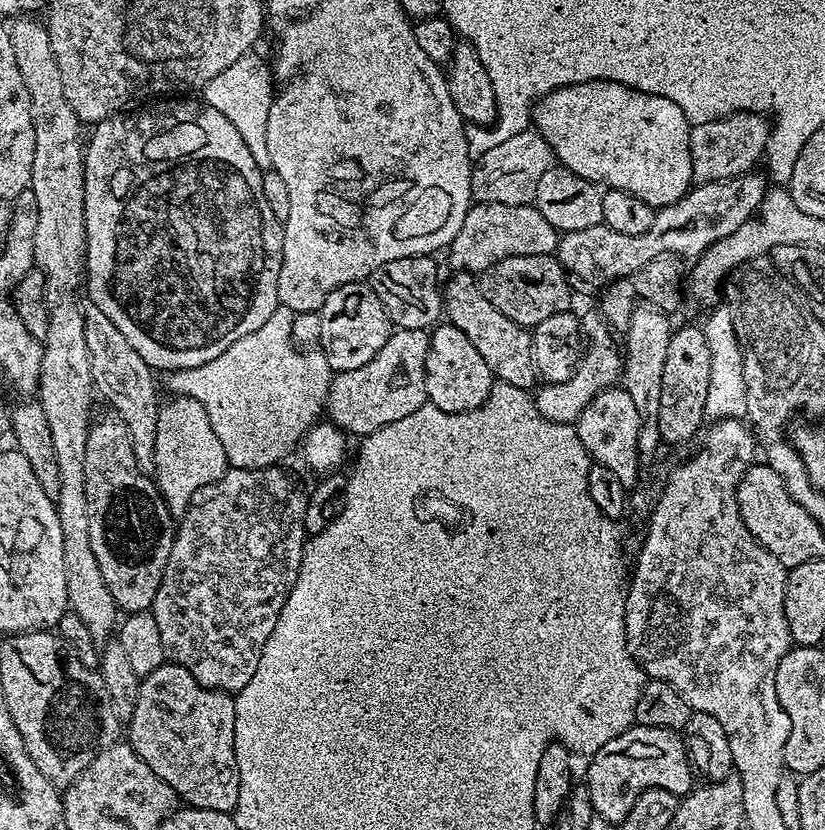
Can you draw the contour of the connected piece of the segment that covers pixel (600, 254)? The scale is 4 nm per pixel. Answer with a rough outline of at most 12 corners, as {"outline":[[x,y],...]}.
{"outline":[[753,170],[697,183],[641,236],[606,223],[565,232],[555,255],[604,290],[661,252],[698,257],[756,215]]}

